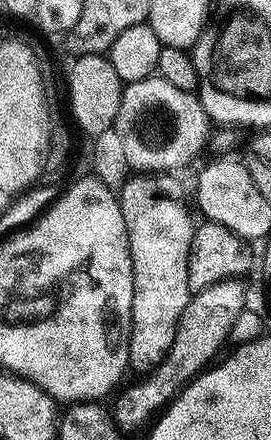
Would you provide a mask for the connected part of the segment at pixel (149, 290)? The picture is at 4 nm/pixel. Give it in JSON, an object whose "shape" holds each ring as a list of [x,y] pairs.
{"shape":[[[132,175],[132,178],[129,179],[128,182],[125,183],[121,189],[118,189],[118,200],[120,202],[120,206],[122,207],[122,219],[126,223],[126,227],[128,228],[128,246],[130,247],[130,255],[132,256],[132,270],[134,271],[134,299],[132,300],[132,330],[128,332],[128,364],[131,366],[133,370],[135,369],[146,369],[145,371],[153,371],[159,368],[159,366],[163,363],[165,359],[168,358],[168,353],[171,351],[171,344],[175,341],[175,333],[176,328],[179,325],[180,316],[183,313],[183,309],[187,307],[187,303],[190,298],[190,290],[188,288],[188,256],[190,255],[190,247],[192,246],[192,240],[194,239],[194,235],[196,234],[196,225],[194,224],[194,220],[192,221],[192,217],[188,214],[188,209],[183,205],[182,202],[176,201],[180,197],[180,189],[175,185],[174,182],[168,181],[172,179],[165,179],[160,175]]]}

